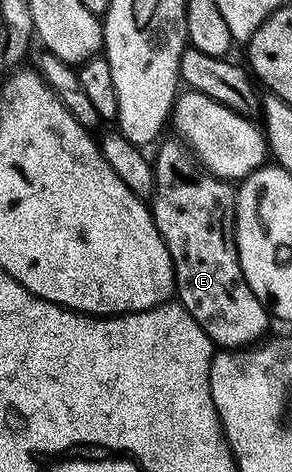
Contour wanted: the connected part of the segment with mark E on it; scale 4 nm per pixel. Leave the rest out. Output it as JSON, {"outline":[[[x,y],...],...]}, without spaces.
{"outline":[[[163,139],[157,145],[158,157],[153,157],[152,160],[154,190],[148,207],[154,216],[156,230],[160,238],[164,238],[164,246],[168,246],[168,254],[172,258],[177,303],[182,304],[184,310],[192,314],[192,318],[196,318],[200,330],[204,330],[204,334],[208,334],[210,341],[219,349],[237,350],[257,345],[267,335],[265,332],[270,328],[272,317],[260,302],[260,298],[252,294],[252,286],[248,286],[244,270],[240,270],[240,258],[234,237],[235,185],[207,172],[194,159],[181,139],[173,139]]]}

